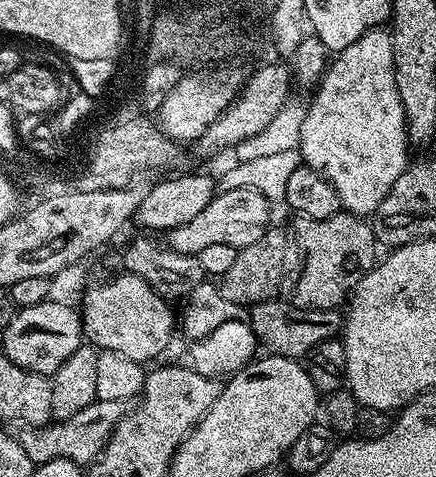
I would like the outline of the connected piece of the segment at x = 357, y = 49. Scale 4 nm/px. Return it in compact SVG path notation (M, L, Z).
M387 30L367 31L346 50L339 52L327 65L327 70L315 90L312 104L307 104L301 125L299 145L303 166L314 169L334 189L345 212L361 217L371 216L382 205L386 193L398 181L410 162L410 144L404 122L404 106L394 81L394 45Z

